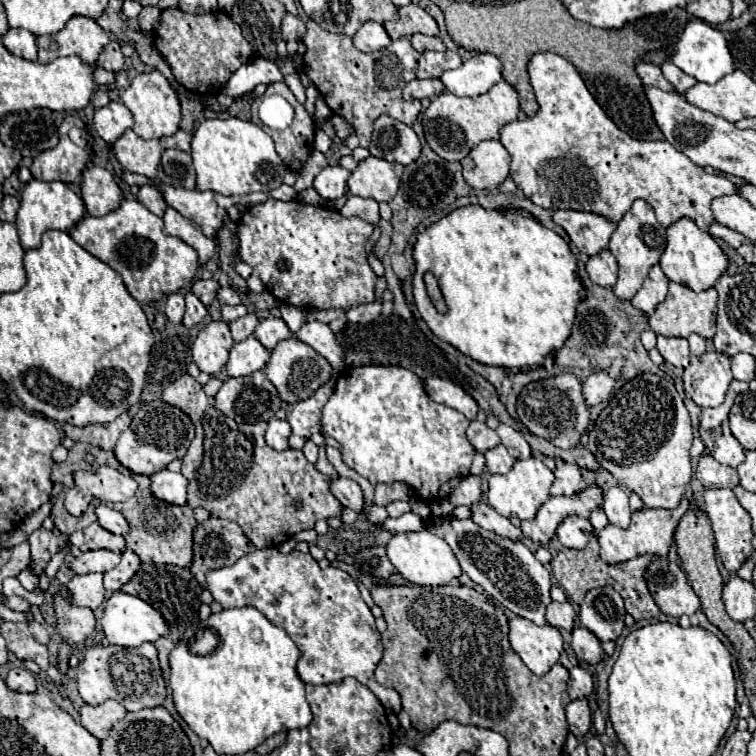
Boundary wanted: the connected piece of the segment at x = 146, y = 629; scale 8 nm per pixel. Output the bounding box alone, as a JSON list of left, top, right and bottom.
[100,593,168,647]

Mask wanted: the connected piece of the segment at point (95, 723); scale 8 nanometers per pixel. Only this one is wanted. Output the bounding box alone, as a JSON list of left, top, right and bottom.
[80,701,126,739]

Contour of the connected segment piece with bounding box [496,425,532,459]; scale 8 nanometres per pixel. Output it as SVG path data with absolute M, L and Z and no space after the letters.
M500 425L500 427L496 429L496 433L500 435L502 445L508 449L508 453L510 453L514 459L528 459L528 457L532 455L532 449L530 449L528 441L526 441L524 435L518 433L514 427Z

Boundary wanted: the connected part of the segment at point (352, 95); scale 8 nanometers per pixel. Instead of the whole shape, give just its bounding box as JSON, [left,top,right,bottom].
[302,21,422,147]

